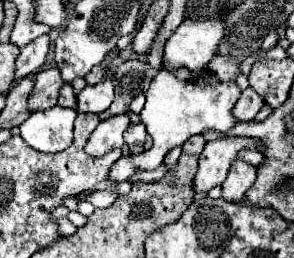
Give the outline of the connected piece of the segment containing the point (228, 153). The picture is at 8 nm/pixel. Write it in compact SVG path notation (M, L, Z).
M220 138L220 140L208 142L198 160L194 190L208 192L210 188L220 186L232 166L232 162L238 158L240 150L264 152L266 146L262 142L256 142L256 138Z

